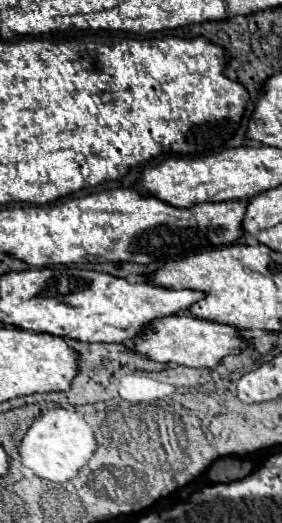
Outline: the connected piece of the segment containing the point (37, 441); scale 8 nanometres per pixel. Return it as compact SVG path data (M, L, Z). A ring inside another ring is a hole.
M49 408L23 434L19 444L19 456L23 466L33 470L37 476L47 478L51 482L67 482L71 480L81 466L87 464L95 450L95 436L89 424L81 414L65 408Z

